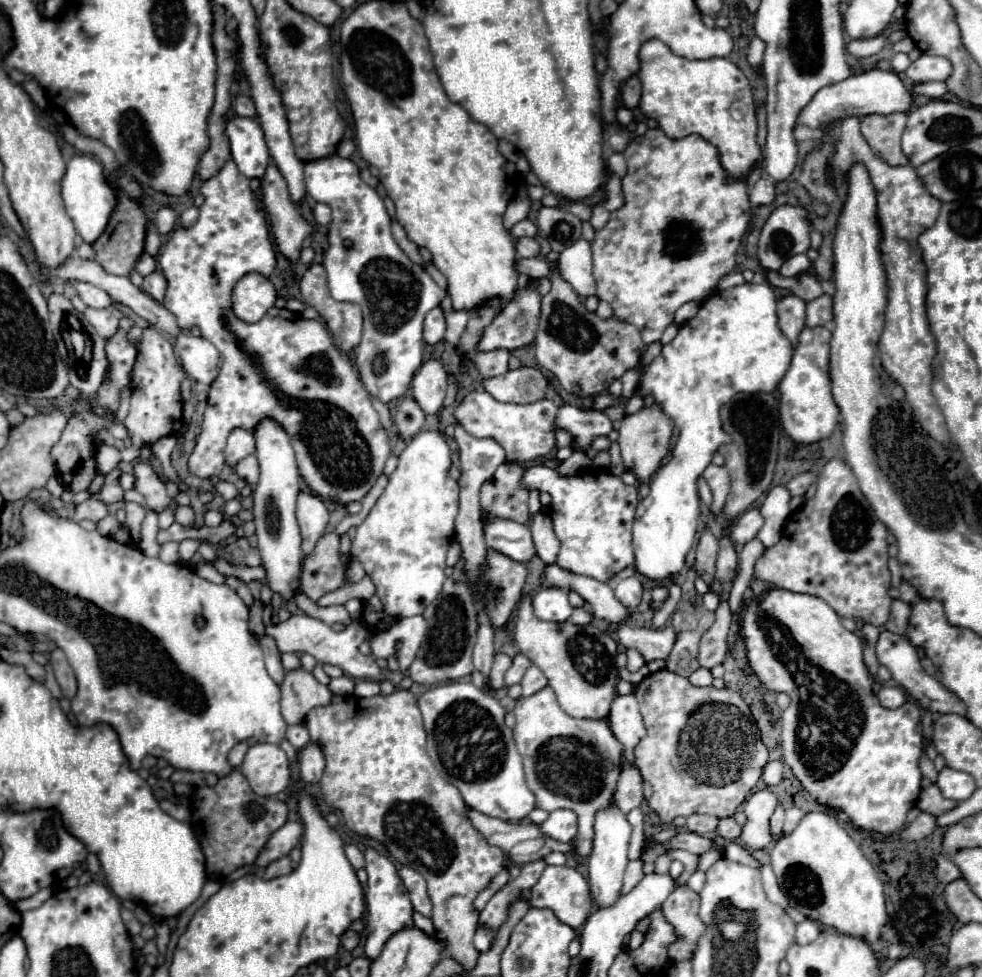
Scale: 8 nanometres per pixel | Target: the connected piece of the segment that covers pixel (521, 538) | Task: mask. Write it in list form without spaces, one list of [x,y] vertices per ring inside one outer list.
[[[483,514],[483,528],[487,534],[487,546],[491,550],[501,552],[517,562],[527,562],[535,554],[531,532],[525,524]]]

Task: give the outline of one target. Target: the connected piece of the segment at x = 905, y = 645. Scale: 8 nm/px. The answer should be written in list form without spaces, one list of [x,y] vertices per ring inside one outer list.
[[[889,630],[881,632],[879,634],[879,640],[875,644],[875,652],[877,652],[879,664],[885,664],[889,668],[889,672],[893,674],[893,680],[899,682],[921,704],[921,708],[931,710],[931,712],[941,712],[941,714],[947,714],[947,712],[965,714],[963,702],[959,702],[959,698],[955,698],[955,694],[951,694],[947,688],[943,688],[937,678],[925,674],[925,670],[923,670],[923,666],[919,662],[919,656],[917,656],[915,646],[905,636],[893,634]]]

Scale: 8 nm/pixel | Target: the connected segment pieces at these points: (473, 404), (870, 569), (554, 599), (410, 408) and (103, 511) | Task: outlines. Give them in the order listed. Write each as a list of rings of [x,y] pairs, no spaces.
[[[471,392],[457,406],[457,422],[475,438],[493,438],[505,450],[507,462],[533,464],[543,456],[551,454],[555,448],[555,418],[559,406],[553,400],[539,400],[533,404],[503,404],[491,398],[487,392]]]
[[[841,458],[829,460],[817,476],[817,492],[811,500],[805,502],[805,512],[793,512],[787,526],[785,536],[779,546],[771,546],[757,560],[753,570],[753,580],[763,580],[775,584],[777,588],[799,592],[799,594],[815,594],[825,600],[839,616],[843,618],[863,618],[875,626],[883,626],[889,618],[889,586],[891,576],[887,570],[887,528],[875,518],[869,508],[869,502],[863,498],[855,476],[847,468]]]
[[[543,588],[533,598],[533,610],[541,620],[565,622],[573,614],[573,608],[567,600],[567,590],[563,588]]]
[[[405,396],[401,400],[401,404],[397,406],[393,420],[395,420],[395,426],[399,430],[399,438],[403,442],[409,442],[423,428],[425,414],[423,414],[423,410],[419,410],[417,402],[411,396]]]
[[[89,498],[89,500],[85,500],[83,504],[79,504],[77,506],[77,510],[75,510],[75,520],[77,522],[81,522],[81,520],[93,520],[93,522],[99,522],[99,520],[103,520],[105,516],[107,516],[107,506],[101,502],[101,500],[97,500],[97,498]]]

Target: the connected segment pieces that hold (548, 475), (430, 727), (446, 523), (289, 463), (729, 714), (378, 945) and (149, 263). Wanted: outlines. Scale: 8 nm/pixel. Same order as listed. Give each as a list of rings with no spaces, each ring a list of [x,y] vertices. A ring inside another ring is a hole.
[[[543,464],[529,466],[521,478],[521,484],[527,490],[537,488],[539,492],[551,494],[550,516],[554,532],[561,542],[557,566],[573,574],[583,574],[601,582],[609,582],[613,574],[633,564],[631,526],[639,502],[635,486],[627,486],[617,476],[603,470],[583,476],[559,476],[553,468]],[[569,508],[575,508],[573,512],[577,512],[577,516],[571,518]]]
[[[451,682],[451,684],[431,688],[423,696],[419,696],[419,708],[427,732],[427,754],[433,760],[439,774],[443,774],[447,782],[451,782],[461,790],[467,806],[481,814],[501,818],[507,822],[525,820],[529,812],[535,808],[535,796],[527,788],[523,764],[519,752],[515,750],[511,728],[507,728],[503,722],[505,710],[499,704],[499,700],[489,690],[479,690],[471,682]],[[473,732],[485,732],[485,734],[473,744]]]
[[[423,430],[401,452],[397,470],[365,522],[357,526],[351,558],[359,560],[377,586],[387,614],[417,616],[437,598],[445,582],[445,554],[453,542],[459,486],[449,476],[451,448],[443,432]]]
[[[263,418],[255,430],[255,442],[257,442],[257,460],[261,466],[261,478],[253,490],[253,502],[255,502],[255,526],[257,526],[257,548],[261,552],[263,566],[267,570],[267,584],[273,592],[279,592],[283,600],[287,602],[291,598],[291,592],[299,586],[299,566],[303,560],[301,552],[301,534],[295,518],[295,502],[297,494],[301,490],[299,486],[299,470],[295,452],[291,446],[291,436],[271,418]]]
[[[669,670],[649,674],[633,694],[641,706],[641,716],[647,728],[647,736],[635,746],[635,764],[643,778],[653,786],[649,806],[659,814],[659,818],[671,824],[675,816],[689,816],[695,812],[715,818],[735,816],[741,802],[757,786],[763,766],[769,762],[759,728],[743,698],[729,688],[695,688],[687,678]]]
[[[369,848],[365,852],[365,860],[367,860],[365,870],[368,876],[365,885],[367,942],[365,942],[363,950],[369,960],[375,960],[381,954],[387,938],[391,938],[391,934],[395,934],[395,930],[401,930],[403,926],[413,926],[413,920],[411,920],[413,906],[411,906],[411,902],[399,882],[397,870],[389,858],[385,858],[385,856],[377,854],[373,848]]]
[[[143,252],[143,254],[139,256],[139,262],[137,262],[137,272],[139,272],[141,276],[147,276],[147,274],[151,274],[151,272],[155,270],[155,266],[157,266],[155,258],[149,256],[147,252]]]

